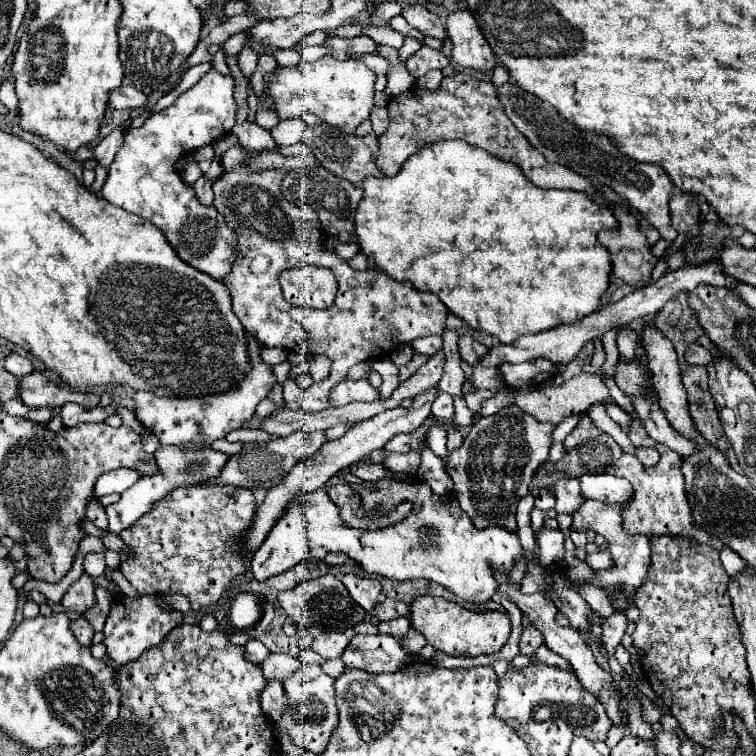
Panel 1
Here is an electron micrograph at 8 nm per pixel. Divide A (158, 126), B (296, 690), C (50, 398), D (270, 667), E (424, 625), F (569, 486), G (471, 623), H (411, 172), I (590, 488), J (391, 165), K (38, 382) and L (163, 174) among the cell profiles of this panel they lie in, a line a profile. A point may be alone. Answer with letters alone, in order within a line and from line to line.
A L
B
C K
D
E G
F
H
I
J

